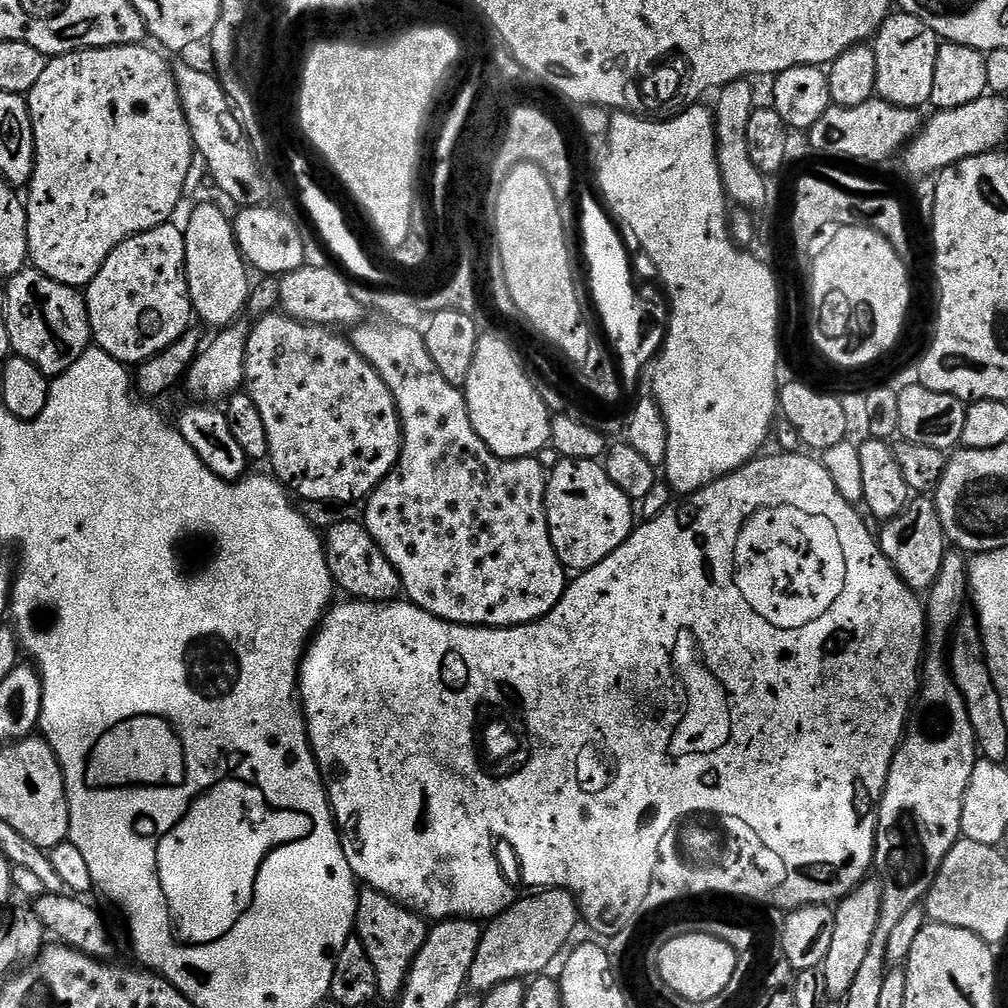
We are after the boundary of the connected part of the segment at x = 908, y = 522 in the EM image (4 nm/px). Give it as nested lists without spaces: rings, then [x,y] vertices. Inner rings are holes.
[[[912,498],[902,512],[892,520],[883,521],[881,532],[878,532],[882,554],[894,566],[894,570],[917,594],[927,593],[942,570],[946,537],[942,530],[942,518],[938,518],[936,501],[932,498]]]

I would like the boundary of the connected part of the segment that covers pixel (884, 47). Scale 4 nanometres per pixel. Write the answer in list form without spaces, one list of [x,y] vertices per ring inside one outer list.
[[[899,10],[893,11],[884,20],[883,26],[874,37],[874,51],[876,53],[876,96],[881,100],[890,102],[894,106],[902,106],[903,108],[923,109],[923,104],[927,105],[932,99],[932,91],[934,90],[934,65],[938,62],[938,50],[941,46],[941,39],[936,35],[934,30],[930,30],[930,26],[926,26],[926,22],[922,22],[922,18],[914,18],[914,14],[906,14]]]

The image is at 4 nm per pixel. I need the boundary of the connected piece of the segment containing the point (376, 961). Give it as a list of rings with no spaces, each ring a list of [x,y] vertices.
[[[364,886],[359,889],[354,936],[362,942],[362,946],[366,946],[366,954],[370,954],[374,974],[378,974],[381,1001],[399,1001],[404,983],[408,980],[408,971],[412,968],[414,958],[422,950],[429,931],[429,925],[424,917],[417,912],[373,888]]]

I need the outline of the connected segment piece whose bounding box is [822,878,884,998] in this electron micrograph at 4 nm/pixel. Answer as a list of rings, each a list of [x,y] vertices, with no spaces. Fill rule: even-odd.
[[[866,878],[849,896],[843,897],[835,905],[834,938],[822,965],[824,990],[829,997],[847,996],[866,954],[870,954],[870,942],[874,942],[874,934],[878,930],[878,918],[882,914],[883,893],[884,886],[879,879]]]

